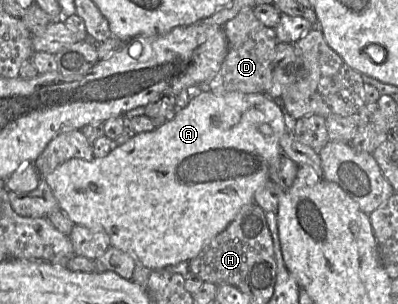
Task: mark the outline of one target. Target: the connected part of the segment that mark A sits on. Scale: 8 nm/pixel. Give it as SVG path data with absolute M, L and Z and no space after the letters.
M208 90L192 97L186 107L177 110L170 122L156 127L152 131L136 134L126 143L115 147L106 157L94 158L91 161L70 159L58 166L45 179L59 206L75 224L92 230L104 231L109 236L111 247L129 254L135 263L141 263L150 269L163 269L168 265L175 265L183 261L189 262L196 257L215 236L233 221L244 205L254 202L257 189L270 179L270 167L283 155L280 138L286 132L285 112L274 99L266 94L246 94L234 91L214 93Z

